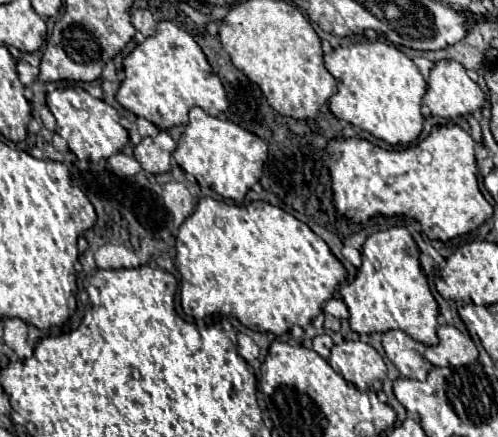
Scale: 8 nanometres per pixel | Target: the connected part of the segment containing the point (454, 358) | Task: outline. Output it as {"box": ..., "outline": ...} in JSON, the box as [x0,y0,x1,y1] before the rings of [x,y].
{"box":[423,326,477,366],"outline":[[[439,326],[437,336],[439,344],[427,346],[423,354],[433,366],[467,366],[477,360],[477,348],[469,334],[459,332],[455,326]]]}

